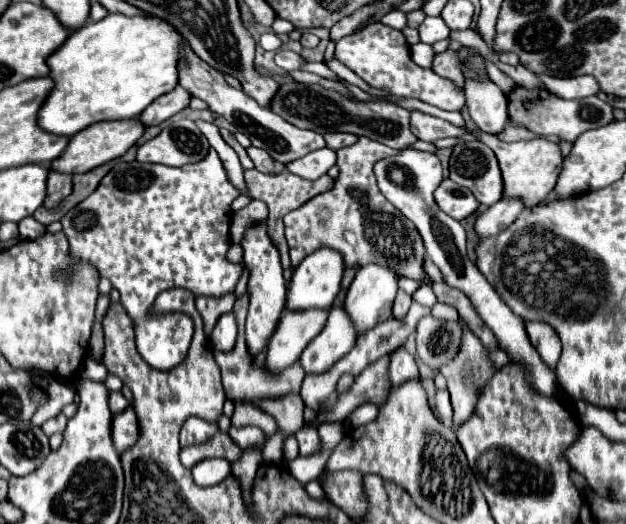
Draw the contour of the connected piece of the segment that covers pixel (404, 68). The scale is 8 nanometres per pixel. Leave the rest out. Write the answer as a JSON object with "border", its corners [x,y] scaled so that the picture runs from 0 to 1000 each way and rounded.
{"border":[[[610,46],[585,50],[575,65],[540,76],[537,107],[572,145],[581,145],[581,156],[588,156],[597,168],[620,172],[623,179],[668,187],[668,191],[700,202],[706,210],[738,210],[744,198],[741,179],[719,153],[703,149],[687,130],[671,130],[668,122],[658,118],[655,88],[639,57],[629,57],[629,53],[620,53]]]}

